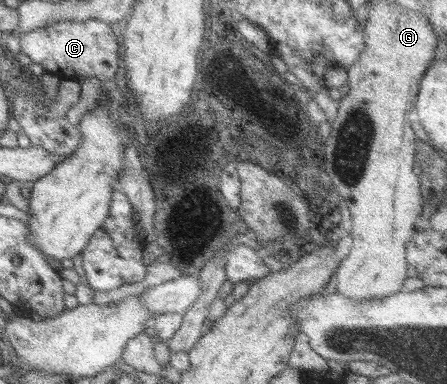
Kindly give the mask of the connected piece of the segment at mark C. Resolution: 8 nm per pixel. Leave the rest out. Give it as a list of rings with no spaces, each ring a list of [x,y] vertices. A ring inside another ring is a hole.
[[[92,18],[84,22],[52,22],[46,27],[29,30],[19,36],[19,51],[59,79],[94,77],[107,82],[113,79],[118,67],[118,44],[111,25]]]

